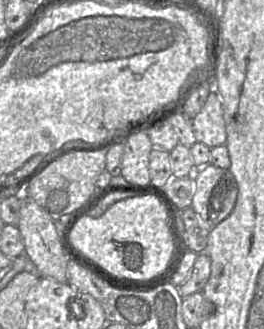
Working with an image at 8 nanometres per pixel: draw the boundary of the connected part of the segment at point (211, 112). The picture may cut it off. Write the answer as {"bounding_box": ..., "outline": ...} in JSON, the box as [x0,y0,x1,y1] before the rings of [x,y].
{"bounding_box":[191,90,226,148],"outline":[[[215,90],[210,92],[201,111],[191,121],[197,142],[209,148],[226,143],[223,104]]]}

